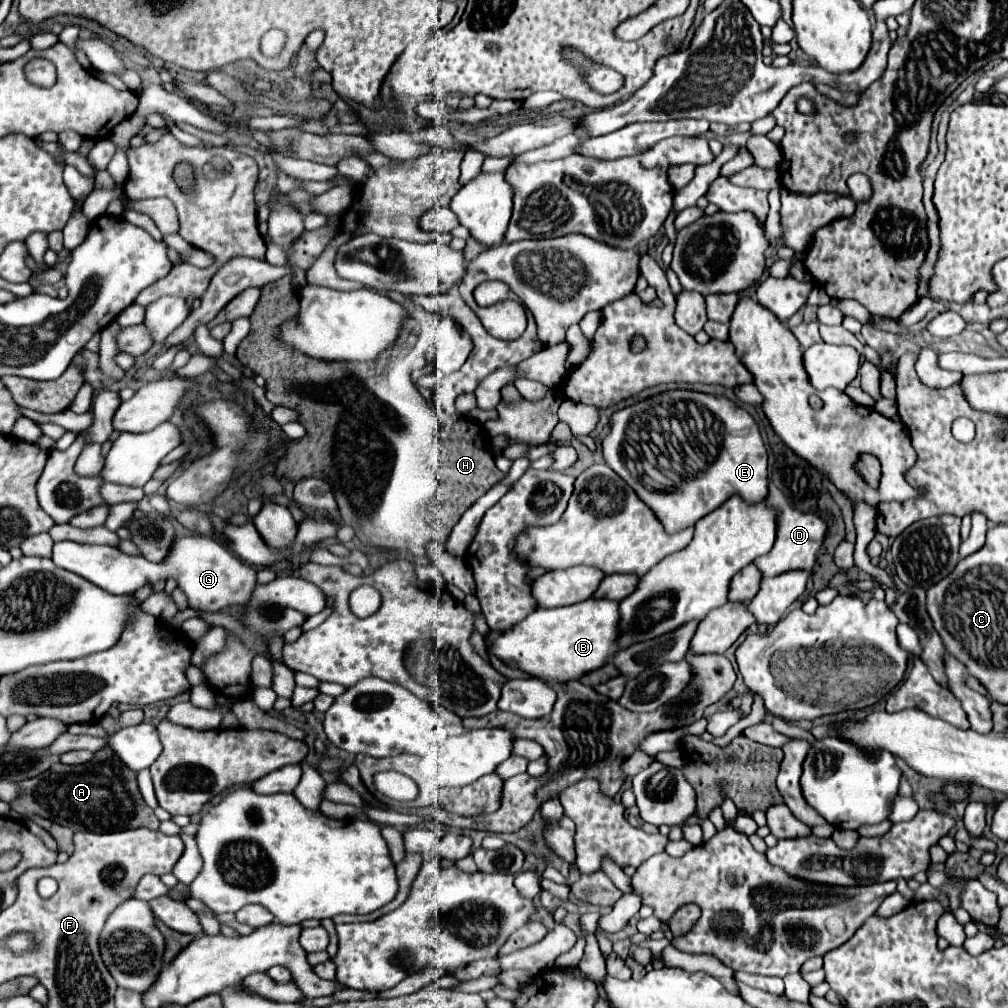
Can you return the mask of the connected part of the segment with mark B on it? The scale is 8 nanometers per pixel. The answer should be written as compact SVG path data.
M587 599L583 603L575 603L571 607L557 609L537 609L527 615L523 621L513 625L507 631L489 631L485 641L489 645L489 653L501 659L503 663L513 665L515 669L541 679L545 683L563 683L571 679L579 679L583 673L589 673L617 651L617 611L615 601Z

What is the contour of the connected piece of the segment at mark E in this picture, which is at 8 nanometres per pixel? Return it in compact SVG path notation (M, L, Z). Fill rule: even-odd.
M671 391L673 403L675 401L693 401L699 407L707 409L723 427L723 443L719 449L719 455L715 457L715 461L707 467L707 471L699 473L695 479L689 479L685 483L681 483L679 487L675 487L673 491L647 491L645 485L633 475L629 473L629 469L625 467L625 459L623 459L623 441L625 441L625 429L629 425L629 421L633 419L635 413L645 411L647 407L651 407L653 403L661 403L669 399L669 393L659 395L655 399L647 399L641 401L633 407L621 409L611 417L611 433L603 439L603 457L605 463L623 479L627 481L627 485L637 493L639 499L643 499L643 503L655 513L655 517L659 517L665 533L677 533L683 531L691 525L697 523L697 519L705 517L707 513L715 511L717 507L721 507L729 497L733 497L735 493L739 493L739 497L743 497L743 501L757 505L767 497L767 451L765 445L759 437L759 429L753 421L753 417L733 405L729 399L725 397L715 397L715 395L705 395L705 393L695 393L695 391Z

